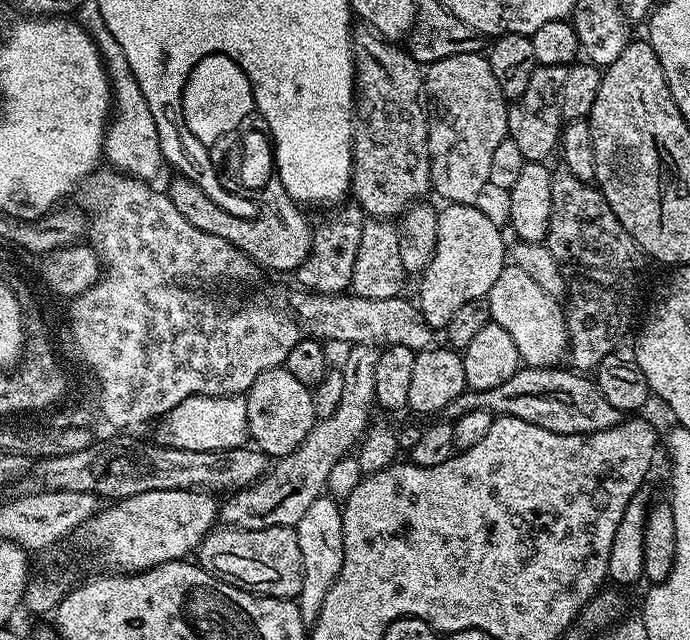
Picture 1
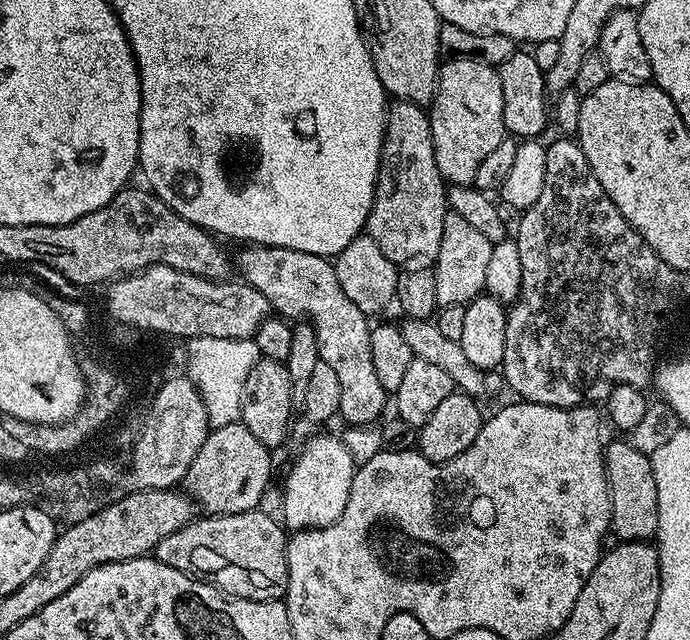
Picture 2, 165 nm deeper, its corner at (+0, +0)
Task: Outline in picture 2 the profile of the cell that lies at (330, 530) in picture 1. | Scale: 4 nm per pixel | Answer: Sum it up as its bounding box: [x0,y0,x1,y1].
[282,435,357,529]

